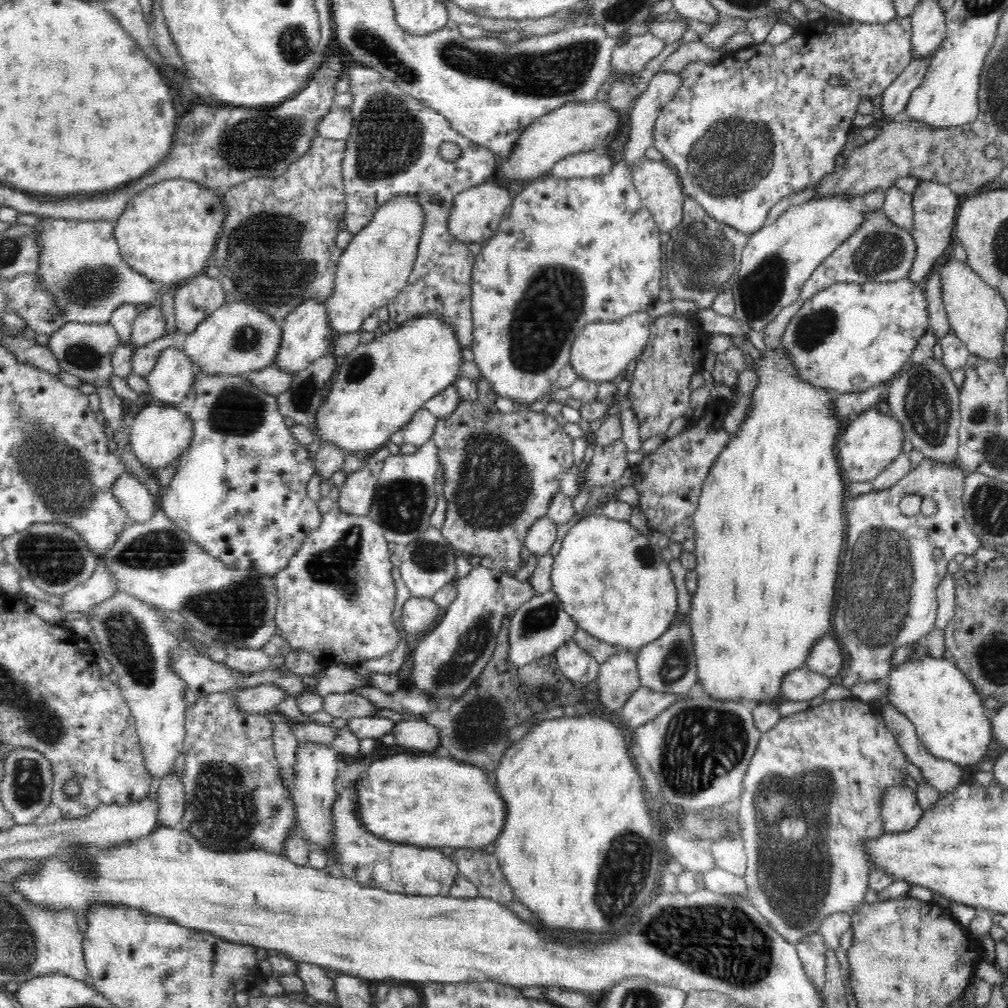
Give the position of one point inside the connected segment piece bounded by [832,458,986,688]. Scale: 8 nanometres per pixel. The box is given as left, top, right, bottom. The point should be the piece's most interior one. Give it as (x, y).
(886, 597)

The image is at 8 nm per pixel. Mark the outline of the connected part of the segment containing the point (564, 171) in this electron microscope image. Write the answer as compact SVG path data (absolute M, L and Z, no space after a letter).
M592 150L561 158L550 174L560 179L598 177L608 174L614 164L602 151Z

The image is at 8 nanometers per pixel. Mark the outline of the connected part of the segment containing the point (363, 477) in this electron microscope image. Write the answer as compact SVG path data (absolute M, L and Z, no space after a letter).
M368 467L347 474L337 495L337 508L348 515L366 517L371 511L377 485L377 476Z

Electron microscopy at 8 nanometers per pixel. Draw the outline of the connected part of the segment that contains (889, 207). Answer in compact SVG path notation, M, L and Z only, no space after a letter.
M895 185L885 191L885 199L880 209L884 216L902 230L912 233L913 230L913 206L912 195L902 192Z

